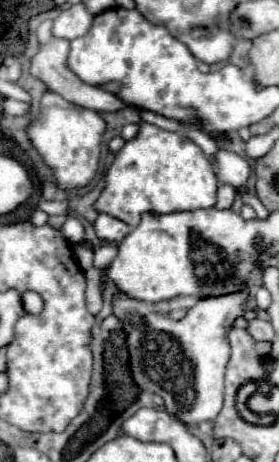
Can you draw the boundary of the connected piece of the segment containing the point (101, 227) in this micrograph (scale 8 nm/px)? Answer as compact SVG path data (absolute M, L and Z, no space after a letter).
M99 213L99 217L95 219L95 231L97 231L99 239L119 243L119 241L123 241L123 237L127 237L131 227L117 217L111 217L107 213Z

